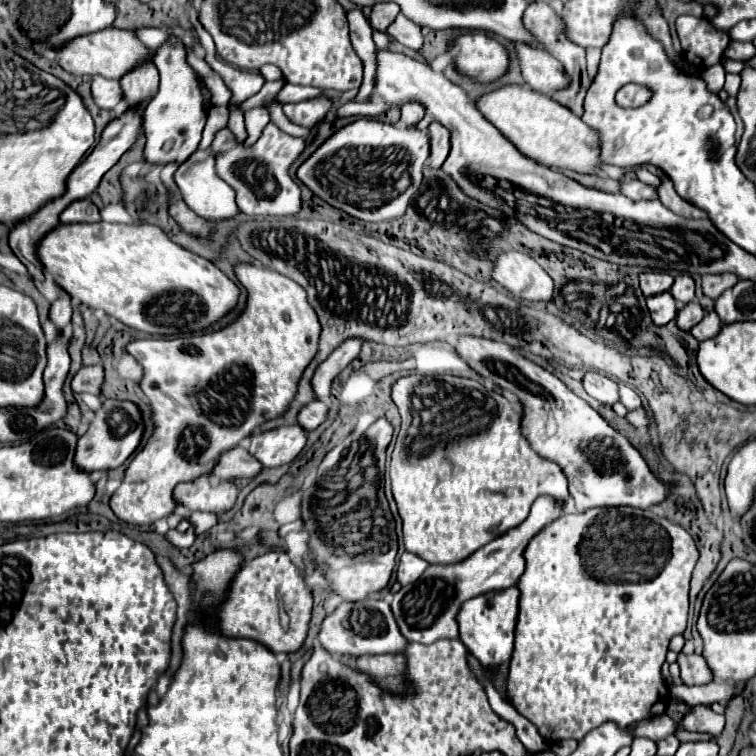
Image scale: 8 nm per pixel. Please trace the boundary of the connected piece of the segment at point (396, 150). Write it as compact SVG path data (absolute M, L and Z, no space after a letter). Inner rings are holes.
M358 118L324 140L322 146L302 162L296 176L326 204L364 222L384 222L406 214L414 192L418 192L422 184L422 170L428 156L428 132Z

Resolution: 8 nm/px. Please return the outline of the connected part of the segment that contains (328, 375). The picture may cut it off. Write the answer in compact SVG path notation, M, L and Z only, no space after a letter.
M350 338L346 340L342 346L338 346L314 372L310 384L312 384L312 392L316 398L328 398L330 396L330 384L332 380L346 368L352 364L354 358L358 358L360 354L360 346L362 340L358 338Z

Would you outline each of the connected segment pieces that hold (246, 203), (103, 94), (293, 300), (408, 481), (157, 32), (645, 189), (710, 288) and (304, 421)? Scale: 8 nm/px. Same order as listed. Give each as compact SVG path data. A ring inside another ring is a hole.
M268 124L256 144L244 146L228 128L216 132L210 150L216 156L216 174L234 188L238 208L248 216L290 216L302 208L300 188L288 176L290 164L304 150L304 138L282 132L276 124Z
M102 76L92 78L92 96L94 102L106 110L114 110L116 104L120 104L124 98L118 80L106 80Z
M240 262L234 266L234 274L248 292L246 306L234 322L212 334L176 340L132 340L124 348L144 368L140 386L148 398L154 422L152 436L134 456L124 472L120 488L110 498L114 514L128 524L154 524L158 518L172 514L178 506L172 498L174 486L198 476L208 476L224 450L230 450L248 438L252 430L266 420L280 416L294 400L298 378L316 356L320 322L306 300L304 288L294 280L274 272L272 268L262 268L256 264Z
M410 374L398 378L392 386L392 400L402 418L390 462L392 492L404 522L404 546L428 564L462 562L512 526L522 524L530 512L530 504L540 494L550 494L562 502L568 500L568 484L562 468L538 456L520 432L520 402L510 402L500 392L486 390L478 380L450 374Z
M140 28L140 30L134 30L134 34L150 50L154 50L154 46L160 46L162 40L166 40L166 36L170 36L170 32L164 28Z
M632 182L632 184L622 184L622 194L632 198L632 200L656 200L658 192L656 188L650 188L644 182Z
M726 272L724 274L712 274L712 276L704 276L702 278L702 290L704 290L704 294L708 298L716 300L724 290L732 288L734 282L738 282L738 278L732 276L730 272L728 274Z
M312 400L310 404L306 404L300 412L298 412L298 426L302 426L306 432L314 430L316 426L320 426L326 420L326 412L328 406L322 400Z

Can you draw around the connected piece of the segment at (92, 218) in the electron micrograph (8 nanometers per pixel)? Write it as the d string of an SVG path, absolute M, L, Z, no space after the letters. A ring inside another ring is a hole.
M90 198L76 200L60 214L60 222L64 222L64 224L70 224L70 222L100 222L98 208L92 204Z

